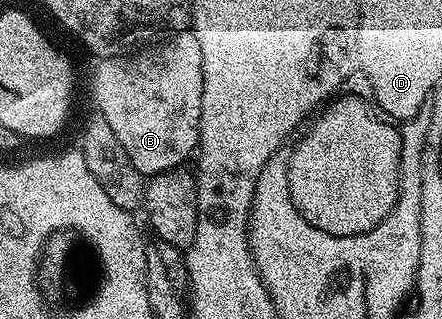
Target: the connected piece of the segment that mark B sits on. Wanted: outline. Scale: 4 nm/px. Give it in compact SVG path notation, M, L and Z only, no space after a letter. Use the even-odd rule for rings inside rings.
M185 29L170 35L160 46L151 46L140 54L124 52L114 58L104 58L91 78L91 94L95 97L94 109L109 120L109 128L121 140L121 148L133 160L133 168L144 176L167 174L184 165L187 157L199 149L201 128L201 96L203 95L203 69L201 68L201 44L197 36Z

